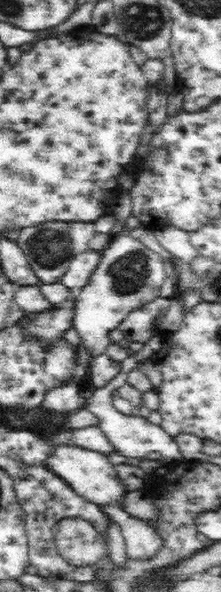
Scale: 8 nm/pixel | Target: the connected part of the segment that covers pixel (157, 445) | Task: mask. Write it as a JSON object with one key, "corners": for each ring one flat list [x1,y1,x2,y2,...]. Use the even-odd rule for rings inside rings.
{"corners":[[105,387,95,388,93,394,85,399,85,408,89,409,98,418,100,429,108,438,116,453,125,456,125,458,147,460,149,452,159,452,163,455,164,462,183,460,173,436,159,425,153,424,143,417,136,417,132,414,126,415,119,412,113,406,112,398,107,390,105,390]]}

